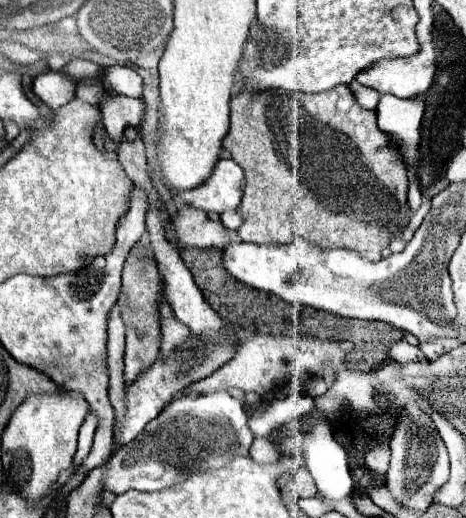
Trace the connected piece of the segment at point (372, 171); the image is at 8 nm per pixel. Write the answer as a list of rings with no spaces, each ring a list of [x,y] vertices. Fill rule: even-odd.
[[[335,86],[321,94],[239,92],[231,98],[231,128],[223,138],[223,148],[233,154],[233,160],[245,172],[243,202],[239,206],[245,220],[237,230],[245,242],[263,238],[283,242],[283,238],[303,236],[317,242],[317,246],[345,246],[377,262],[393,232],[403,230],[407,224],[407,166],[401,152],[389,144],[389,136],[379,130],[377,112],[363,108],[349,86]]]

